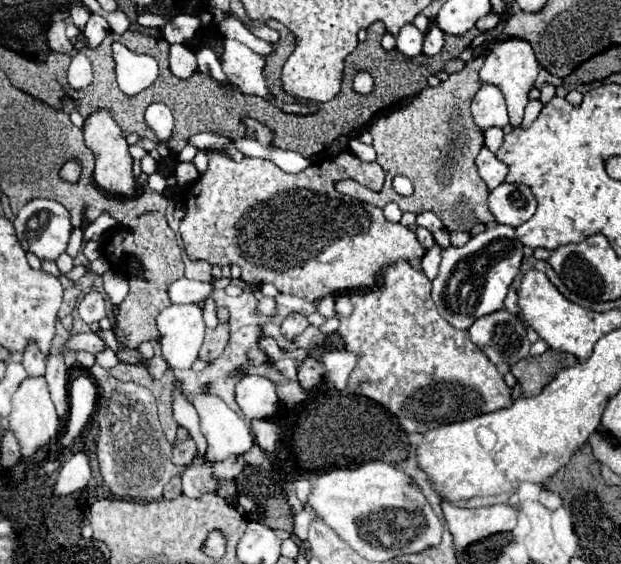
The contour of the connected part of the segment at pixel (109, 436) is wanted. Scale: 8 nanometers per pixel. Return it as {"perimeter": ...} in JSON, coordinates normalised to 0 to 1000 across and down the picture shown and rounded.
{"perimeter":[[[156,642],[147,649],[147,667],[159,684],[153,741],[163,755],[156,780],[156,816],[166,851],[179,869],[185,869],[182,876],[188,879],[221,879],[221,887],[256,887],[262,862],[295,830],[279,826],[275,819],[279,791],[269,784],[253,745],[250,702],[240,695],[240,688],[224,681],[192,684],[192,674],[182,670]]]}

